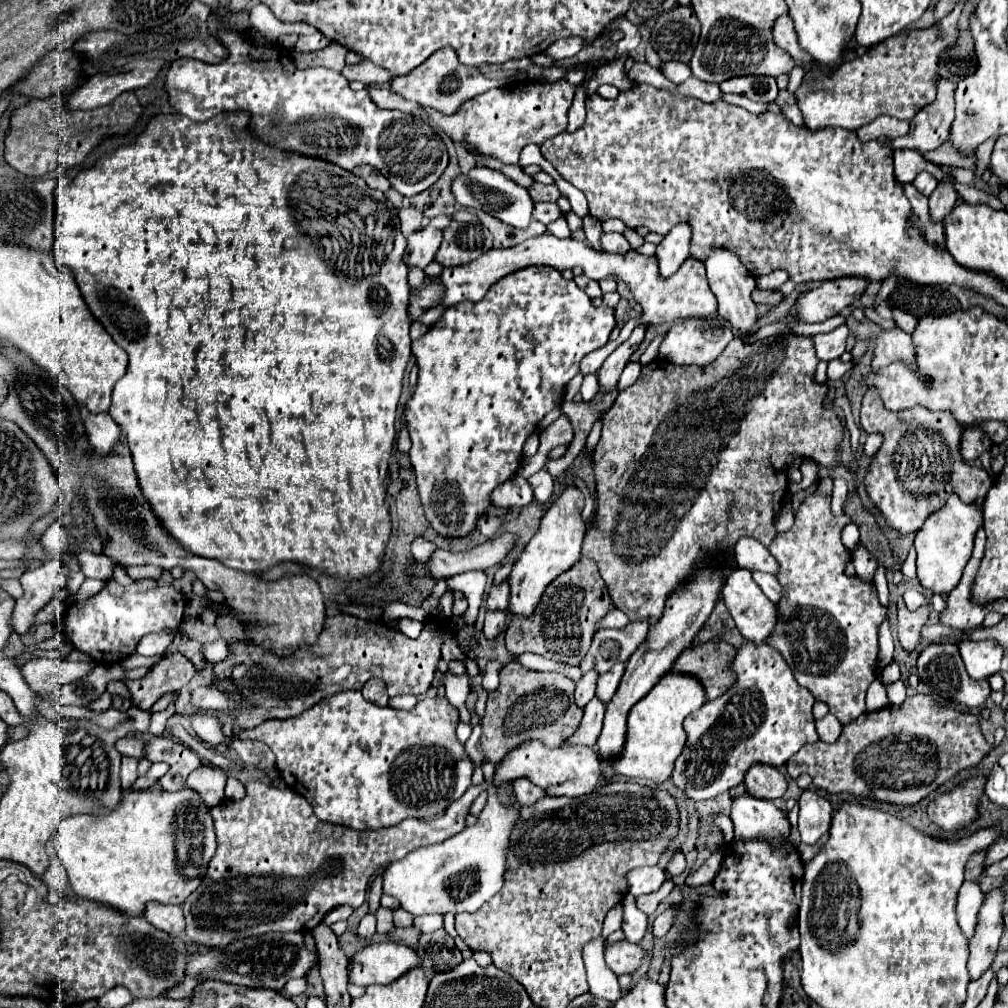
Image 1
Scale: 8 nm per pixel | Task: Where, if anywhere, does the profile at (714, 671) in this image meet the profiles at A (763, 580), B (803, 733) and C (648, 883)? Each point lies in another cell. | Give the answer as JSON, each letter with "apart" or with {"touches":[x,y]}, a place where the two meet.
{"A":"apart","B":{"touches":[734,677]},"C":"apart"}

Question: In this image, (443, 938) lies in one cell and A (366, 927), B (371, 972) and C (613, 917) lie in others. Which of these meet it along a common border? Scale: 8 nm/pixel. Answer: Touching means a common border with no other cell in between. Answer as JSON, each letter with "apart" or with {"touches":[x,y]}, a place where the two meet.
{"A":"apart","B":{"touches":[418,955]},"C":"apart"}

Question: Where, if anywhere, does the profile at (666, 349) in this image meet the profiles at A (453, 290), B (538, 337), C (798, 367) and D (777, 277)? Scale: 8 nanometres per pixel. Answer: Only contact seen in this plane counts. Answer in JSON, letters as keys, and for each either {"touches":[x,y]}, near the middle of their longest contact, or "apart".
{"A":{"touches":[691,318]},"B":"apart","C":{"touches":[696,365]},"D":"apart"}

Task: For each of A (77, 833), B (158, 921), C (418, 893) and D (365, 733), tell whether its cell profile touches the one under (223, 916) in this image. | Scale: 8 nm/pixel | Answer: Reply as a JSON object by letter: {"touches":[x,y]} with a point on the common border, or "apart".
{"A":{"touches":[212,856]},"B":{"touches":[184,919]},"C":{"touches":[424,845]},"D":{"touches":[370,829]}}

